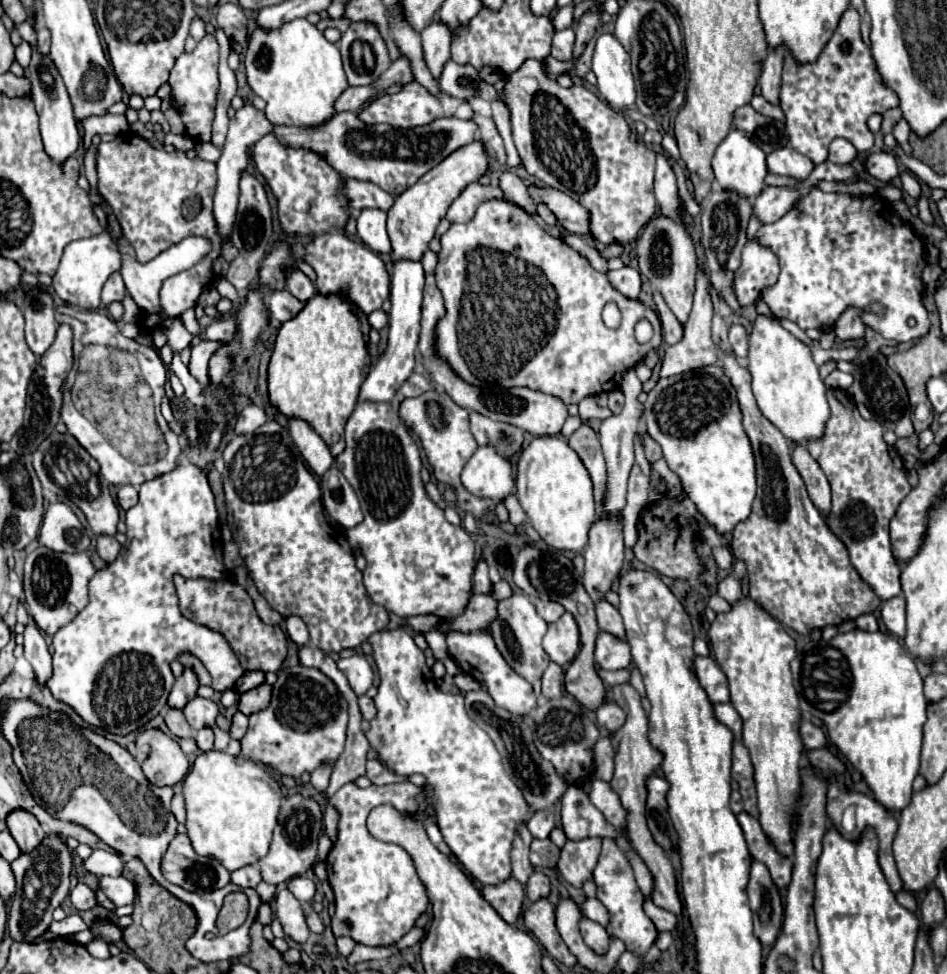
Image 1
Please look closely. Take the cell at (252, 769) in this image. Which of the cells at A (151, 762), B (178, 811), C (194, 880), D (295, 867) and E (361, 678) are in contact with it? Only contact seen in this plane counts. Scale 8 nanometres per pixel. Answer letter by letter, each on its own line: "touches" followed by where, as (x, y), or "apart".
A: touches (186, 772)
B: touches (184, 805)
C: touches (205, 855)
D: touches (273, 830)
E: apart

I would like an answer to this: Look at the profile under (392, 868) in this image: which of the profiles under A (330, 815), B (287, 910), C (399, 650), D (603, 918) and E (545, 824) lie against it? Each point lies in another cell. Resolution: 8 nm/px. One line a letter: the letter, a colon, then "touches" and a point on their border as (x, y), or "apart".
A: touches (337, 821)
B: apart
C: touches (433, 798)
D: apart
E: apart

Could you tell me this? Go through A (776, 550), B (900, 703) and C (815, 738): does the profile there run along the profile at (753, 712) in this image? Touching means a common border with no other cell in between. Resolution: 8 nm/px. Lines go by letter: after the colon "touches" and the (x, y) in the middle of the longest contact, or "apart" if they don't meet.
A: touches (765, 609)
B: touches (798, 695)
C: touches (798, 732)

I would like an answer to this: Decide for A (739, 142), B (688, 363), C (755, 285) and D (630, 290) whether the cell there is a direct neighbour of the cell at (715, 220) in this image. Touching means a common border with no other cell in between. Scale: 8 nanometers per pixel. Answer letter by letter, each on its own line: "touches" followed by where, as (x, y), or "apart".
A: touches (734, 191)
B: touches (709, 278)
C: touches (734, 278)
D: apart

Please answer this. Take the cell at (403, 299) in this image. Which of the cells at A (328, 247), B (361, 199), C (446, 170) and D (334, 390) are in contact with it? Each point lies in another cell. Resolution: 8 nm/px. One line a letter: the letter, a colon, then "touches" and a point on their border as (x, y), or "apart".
A: touches (389, 286)
B: apart
C: touches (409, 260)
D: touches (362, 382)

